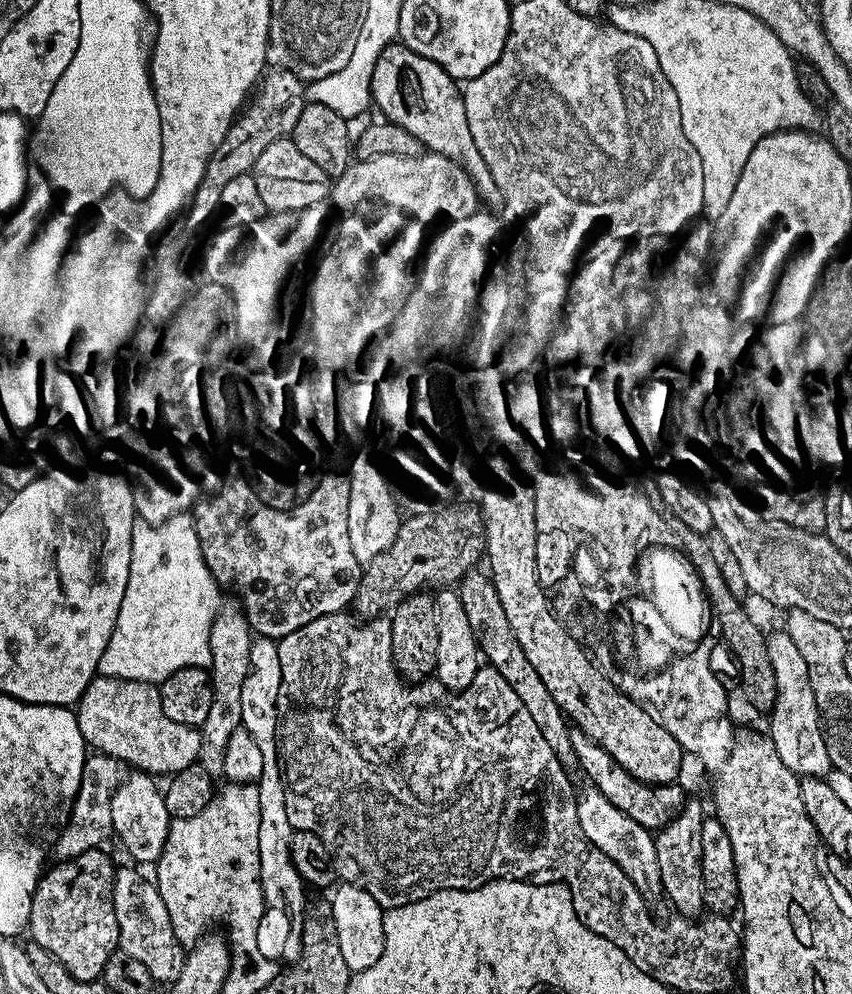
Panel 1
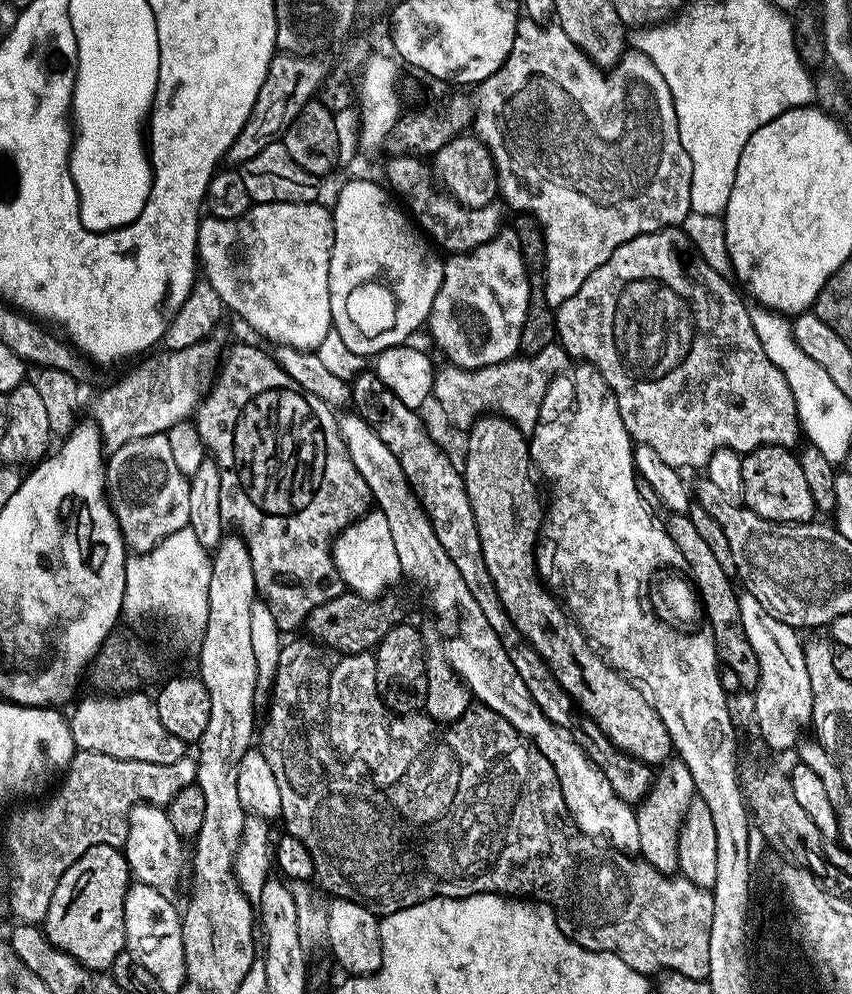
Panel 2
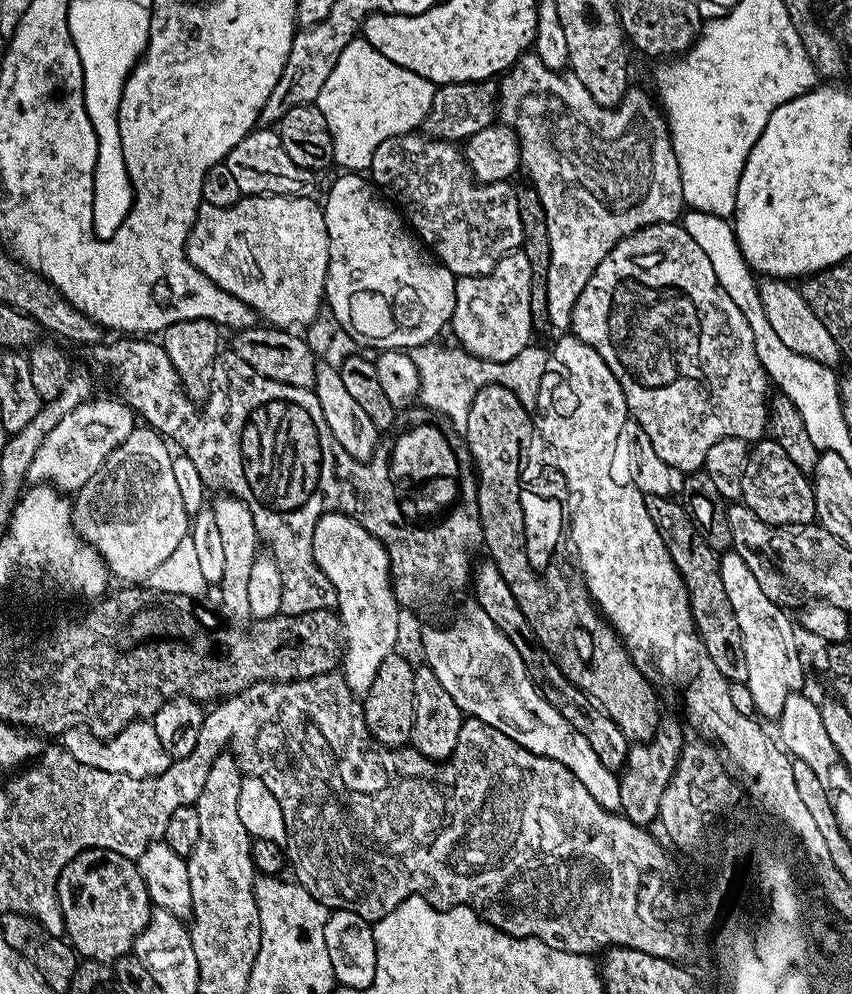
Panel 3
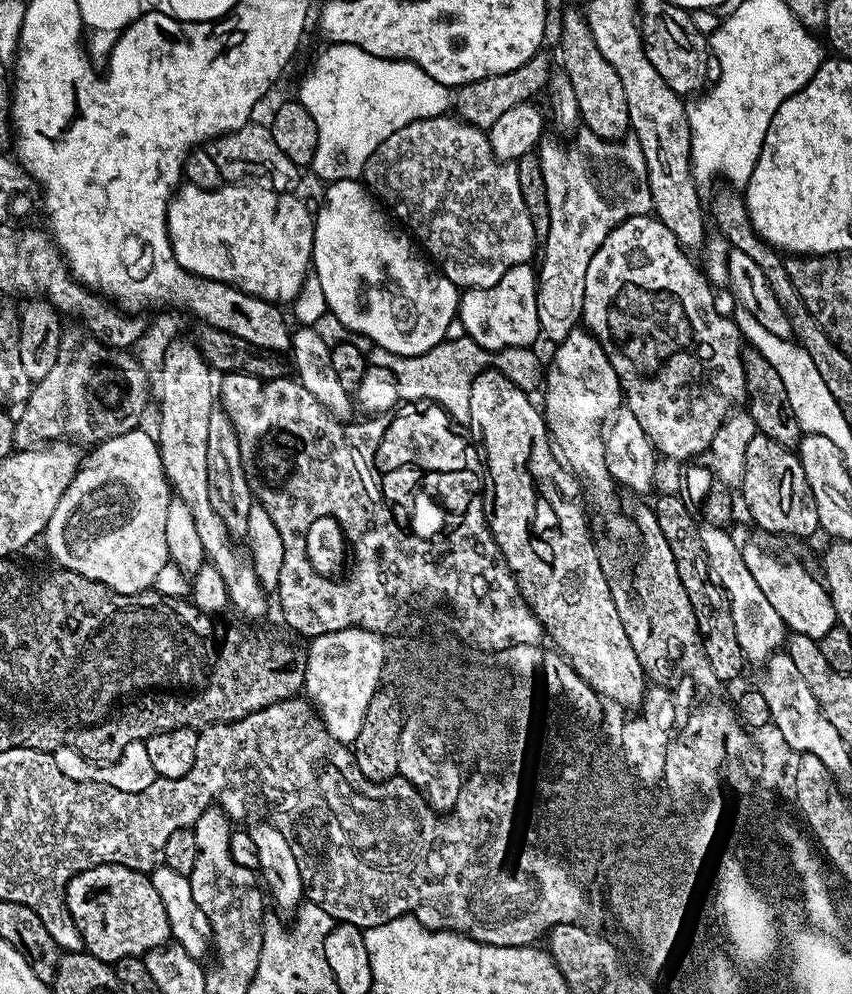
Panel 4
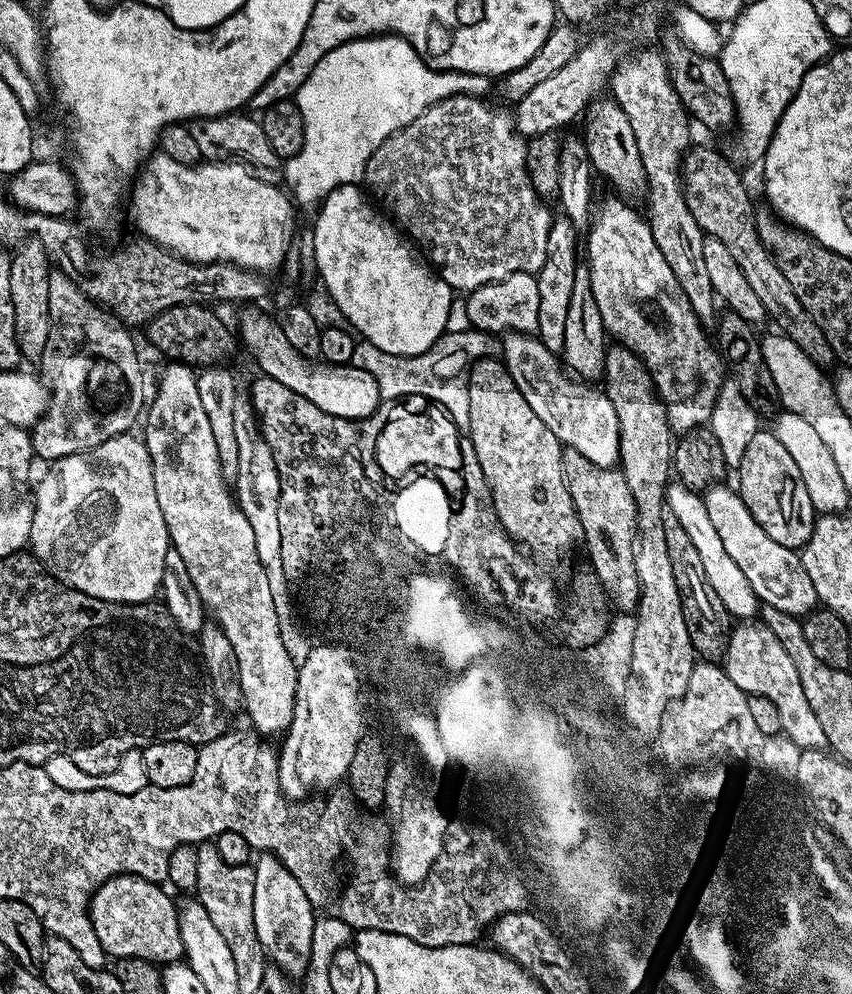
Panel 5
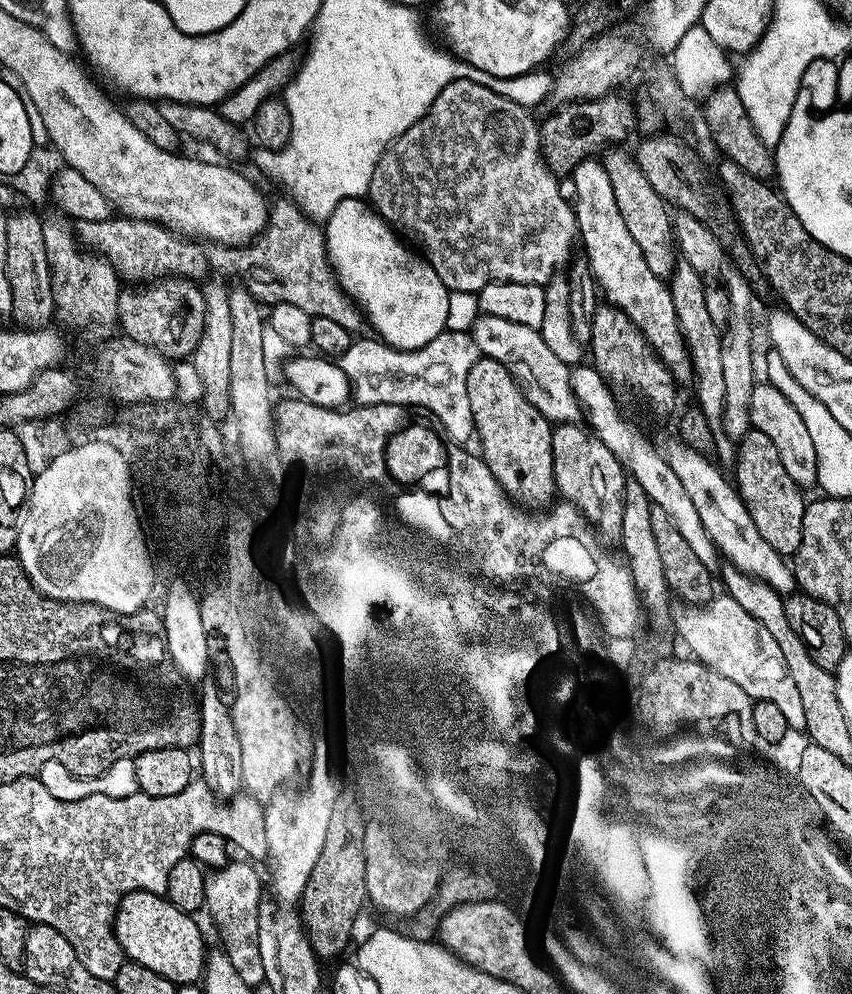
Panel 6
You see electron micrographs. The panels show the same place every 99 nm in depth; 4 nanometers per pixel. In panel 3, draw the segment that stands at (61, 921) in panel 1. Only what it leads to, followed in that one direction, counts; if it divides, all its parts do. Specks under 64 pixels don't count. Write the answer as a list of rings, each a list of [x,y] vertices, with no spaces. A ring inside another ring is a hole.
[[[90,848],[80,856],[75,856],[62,870],[56,887],[56,897],[60,899],[68,943],[83,959],[105,962],[117,960],[133,951],[136,935],[148,925],[154,907],[148,898],[146,882],[142,878],[137,861],[105,848]]]

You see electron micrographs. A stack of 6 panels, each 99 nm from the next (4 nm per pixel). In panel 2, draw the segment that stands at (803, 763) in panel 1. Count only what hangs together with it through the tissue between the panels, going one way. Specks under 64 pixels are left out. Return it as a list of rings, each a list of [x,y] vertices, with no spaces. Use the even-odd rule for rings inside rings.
[[[747,594],[740,596],[740,613],[742,626],[746,630],[746,638],[750,638],[750,646],[754,646],[754,654],[758,654],[758,686],[754,690],[756,696],[756,724],[760,727],[760,736],[776,752],[784,752],[787,748],[795,749],[801,743],[800,731],[809,727],[812,718],[812,691],[810,690],[810,674],[806,674],[806,658],[804,644],[800,640],[801,633],[795,628],[786,626],[758,602],[758,598]]]

